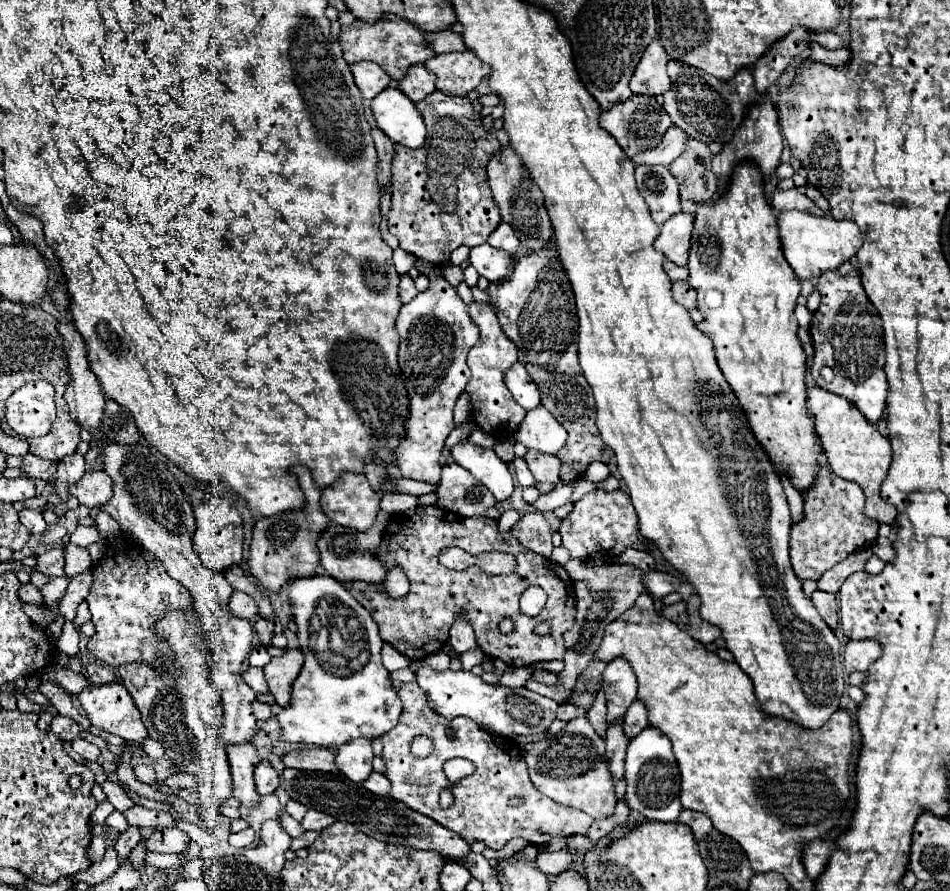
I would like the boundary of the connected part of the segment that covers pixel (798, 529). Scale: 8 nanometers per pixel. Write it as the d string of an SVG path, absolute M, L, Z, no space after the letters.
M820 466L818 480L804 494L804 518L792 526L790 558L800 580L818 580L834 564L842 562L858 548L872 546L878 538L878 522L864 514L864 492L858 484L834 476L828 466Z

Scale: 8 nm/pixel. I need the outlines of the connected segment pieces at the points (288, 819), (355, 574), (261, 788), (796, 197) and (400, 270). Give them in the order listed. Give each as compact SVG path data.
M280 812L280 814L278 814L278 820L280 820L282 828L284 828L292 838L298 838L300 834L304 834L302 824L300 824L300 822L296 822L292 816L288 816L286 812Z
M330 524L330 528L326 532L320 534L316 546L318 546L318 554L320 554L320 566L322 570L336 578L338 582L354 582L354 580L362 580L368 584L380 584L386 576L386 568L382 566L382 562L372 554L372 550L380 544L382 532L380 530L366 530L366 532L356 532L338 524Z
M262 760L256 766L254 778L256 778L256 790L260 796L274 794L274 790L278 788L278 772L272 768L272 764L268 760Z
M798 188L792 190L776 190L772 196L772 206L776 212L784 212L784 210L800 210L800 212L808 212L814 216L820 216L822 212L818 212L816 204L806 196L800 194Z
M398 247L393 251L393 264L396 272L402 276L415 267L415 256Z

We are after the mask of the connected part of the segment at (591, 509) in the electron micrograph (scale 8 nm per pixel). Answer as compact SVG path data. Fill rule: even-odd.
M594 490L574 504L572 514L560 524L562 546L570 552L570 558L578 560L612 560L626 548L644 548L638 542L638 518L630 498L622 490L602 492ZM584 534L594 542L584 542Z

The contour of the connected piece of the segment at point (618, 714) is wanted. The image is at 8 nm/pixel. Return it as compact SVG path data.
M622 658L608 662L604 672L600 674L600 690L606 694L606 724L622 722L628 706L636 698L636 680L630 664Z

